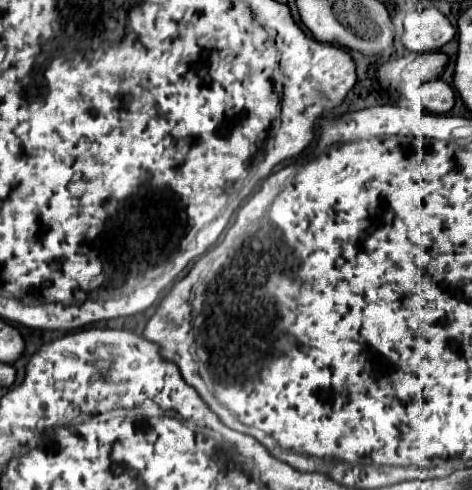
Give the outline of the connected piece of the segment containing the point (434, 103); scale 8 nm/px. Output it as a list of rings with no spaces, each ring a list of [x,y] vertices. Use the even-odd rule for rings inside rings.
[[[444,80],[426,82],[420,88],[420,104],[434,114],[450,112],[454,106],[454,100],[456,100],[454,90]]]

